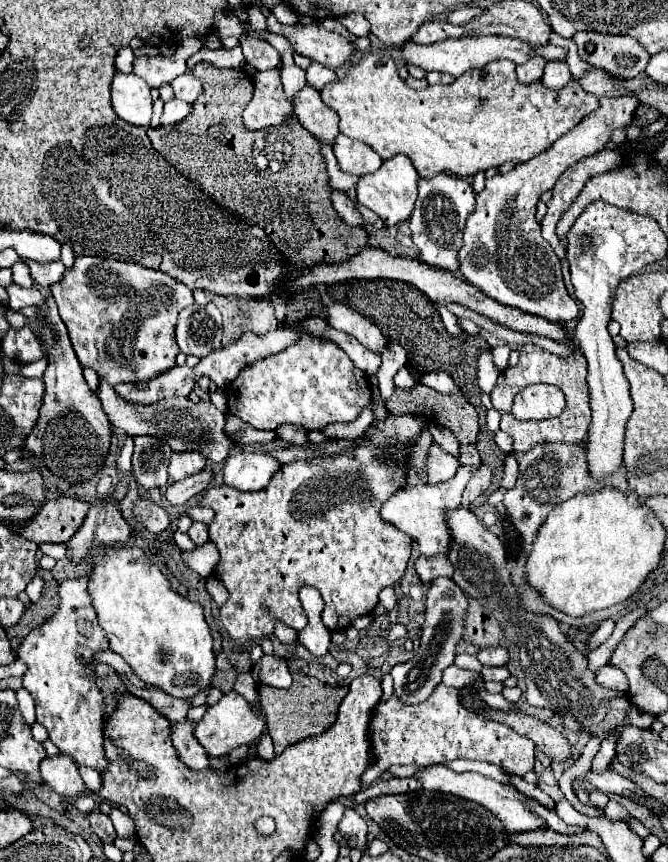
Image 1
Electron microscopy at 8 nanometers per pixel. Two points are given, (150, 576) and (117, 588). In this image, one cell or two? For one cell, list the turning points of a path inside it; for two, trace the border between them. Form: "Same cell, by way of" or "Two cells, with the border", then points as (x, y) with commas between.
Same cell, by way of (134, 590)

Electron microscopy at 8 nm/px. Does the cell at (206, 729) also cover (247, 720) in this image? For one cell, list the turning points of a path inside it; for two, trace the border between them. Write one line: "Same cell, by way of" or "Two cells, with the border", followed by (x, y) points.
Same cell, by way of (227, 723)

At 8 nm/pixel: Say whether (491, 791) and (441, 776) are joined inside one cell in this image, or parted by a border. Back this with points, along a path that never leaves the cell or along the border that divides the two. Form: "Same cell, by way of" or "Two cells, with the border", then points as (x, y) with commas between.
Same cell, by way of (466, 784)

